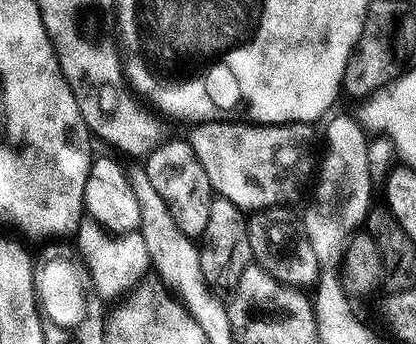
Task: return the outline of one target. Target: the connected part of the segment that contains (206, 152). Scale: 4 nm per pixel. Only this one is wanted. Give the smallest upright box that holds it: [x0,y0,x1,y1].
[187,119,315,211]

